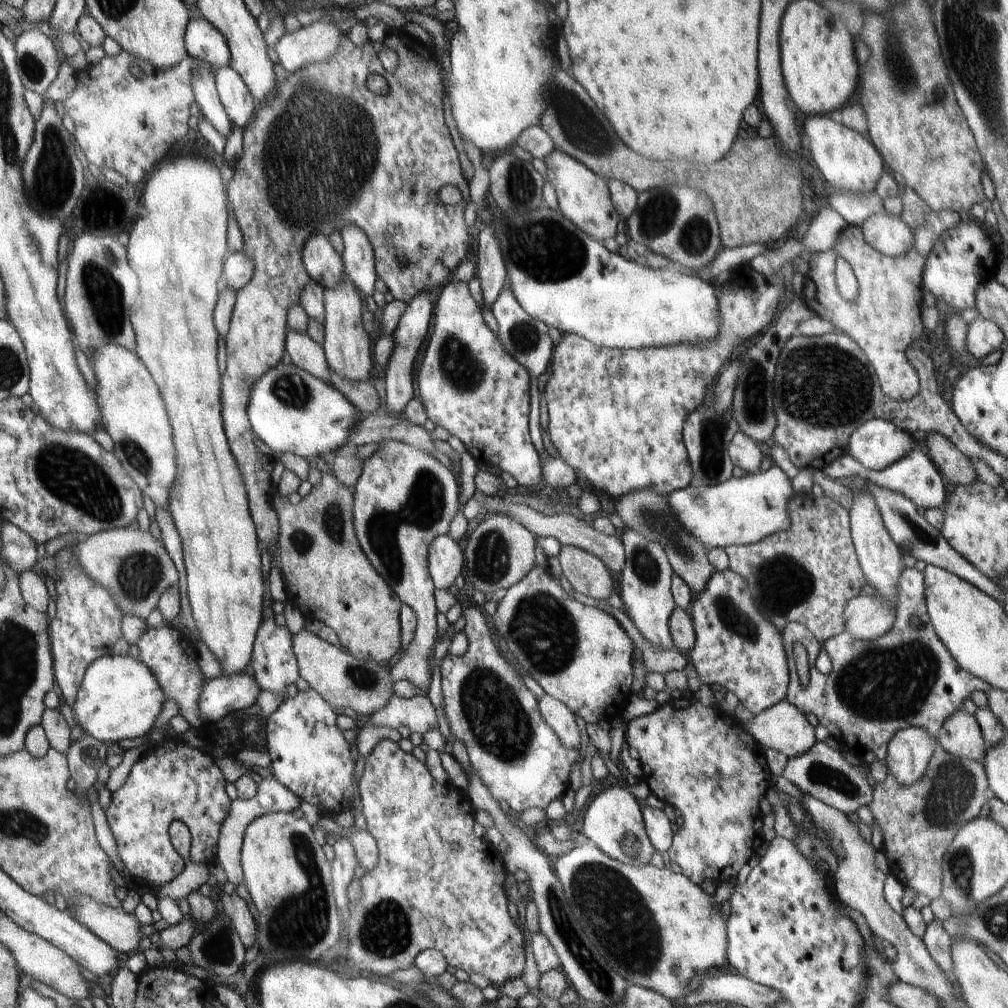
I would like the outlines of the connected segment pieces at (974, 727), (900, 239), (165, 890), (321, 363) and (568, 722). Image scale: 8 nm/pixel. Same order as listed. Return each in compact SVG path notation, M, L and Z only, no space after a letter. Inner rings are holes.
M956 711L945 720L937 734L938 744L949 754L983 762L987 745L974 716Z
M887 213L868 216L860 226L865 242L882 255L906 255L913 246L913 233L902 218Z
M187 862L185 870L170 883L163 885L156 894L159 899L163 897L178 901L186 899L190 892L198 891L211 877L209 866L204 863Z
M288 328L285 350L290 355L293 365L304 370L319 382L333 386L323 348L315 344L307 334L299 334Z
M544 694L538 699L542 719L557 733L563 746L580 748L579 728L575 715L558 700Z

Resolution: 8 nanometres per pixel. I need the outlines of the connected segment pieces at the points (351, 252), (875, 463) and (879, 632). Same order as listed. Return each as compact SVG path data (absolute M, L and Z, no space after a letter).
M347 225L341 234L344 241L344 252L341 258L345 276L352 282L356 291L369 297L375 292L374 282L377 276L370 242L353 225Z
M871 419L850 434L846 454L870 470L891 466L917 446L912 434L897 428L891 421Z
M876 596L853 597L844 608L845 632L854 640L872 641L888 633L896 610Z

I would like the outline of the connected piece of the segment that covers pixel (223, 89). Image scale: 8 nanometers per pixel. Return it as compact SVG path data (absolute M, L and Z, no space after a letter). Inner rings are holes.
M230 67L215 70L215 86L219 102L230 123L244 129L258 106L243 79Z

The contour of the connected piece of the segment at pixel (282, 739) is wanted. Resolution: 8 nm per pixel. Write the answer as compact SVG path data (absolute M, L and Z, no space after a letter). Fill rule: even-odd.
M314 690L299 692L294 698L286 698L274 714L267 718L263 734L265 748L270 756L272 767L269 773L293 795L318 808L320 816L335 818L343 811L351 811L356 792L354 778L355 763L350 757L350 745L343 738L337 726L335 710L330 707Z

